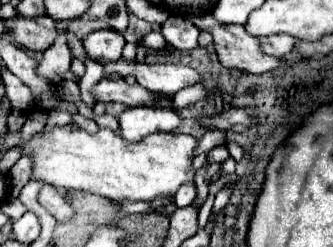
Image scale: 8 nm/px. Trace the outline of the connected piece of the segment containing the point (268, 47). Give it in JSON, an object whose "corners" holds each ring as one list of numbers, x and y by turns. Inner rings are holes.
{"corners":[[268,35,268,37,260,37,260,47,266,55,276,55,276,57,284,57,292,51,296,39,290,35]]}

